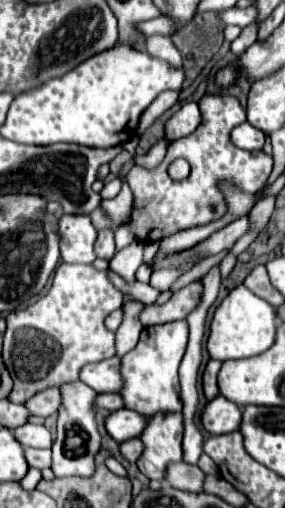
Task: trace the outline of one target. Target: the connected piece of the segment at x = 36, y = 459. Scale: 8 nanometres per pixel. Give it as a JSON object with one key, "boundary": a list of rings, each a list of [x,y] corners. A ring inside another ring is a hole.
{"boundary":[[[25,448],[25,460],[33,468],[49,468],[51,466],[51,450],[39,450],[39,448]]]}

